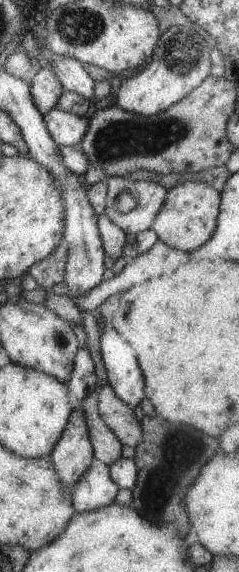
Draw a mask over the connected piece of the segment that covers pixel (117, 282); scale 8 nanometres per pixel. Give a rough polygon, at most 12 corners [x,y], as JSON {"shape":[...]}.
{"shape":[[157,241],[120,274],[72,296],[96,313],[111,295],[172,273],[189,254]]}

